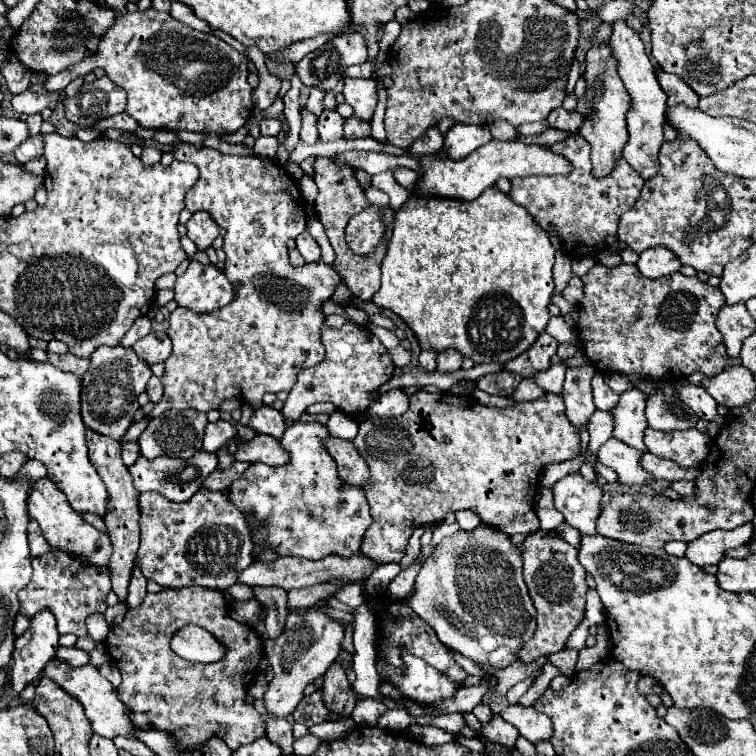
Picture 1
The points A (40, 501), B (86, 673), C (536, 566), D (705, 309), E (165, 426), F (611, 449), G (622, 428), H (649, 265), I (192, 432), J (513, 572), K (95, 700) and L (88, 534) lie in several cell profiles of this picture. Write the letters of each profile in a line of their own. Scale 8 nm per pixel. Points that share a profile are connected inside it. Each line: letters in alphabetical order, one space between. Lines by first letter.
A L
B K
C
D
E I
F
G
H
J

